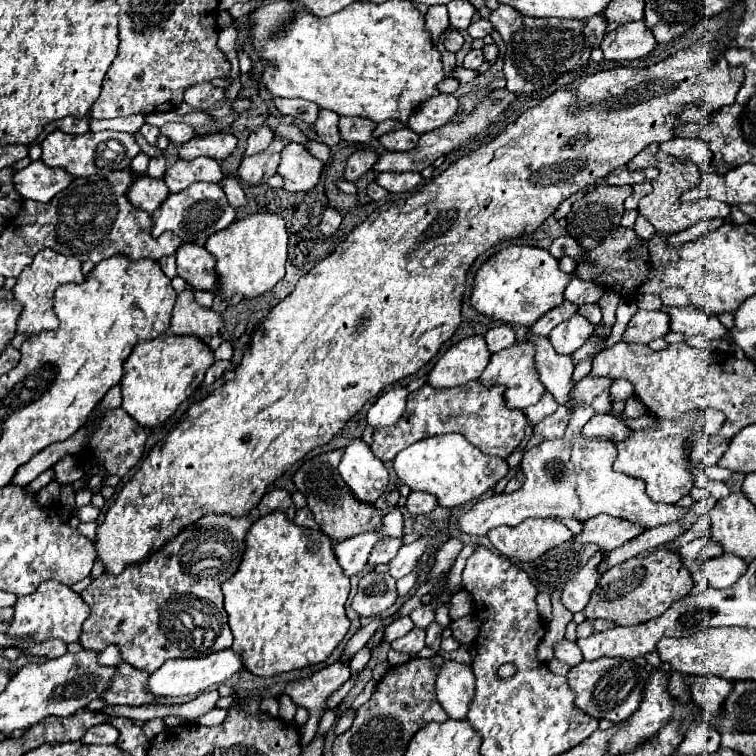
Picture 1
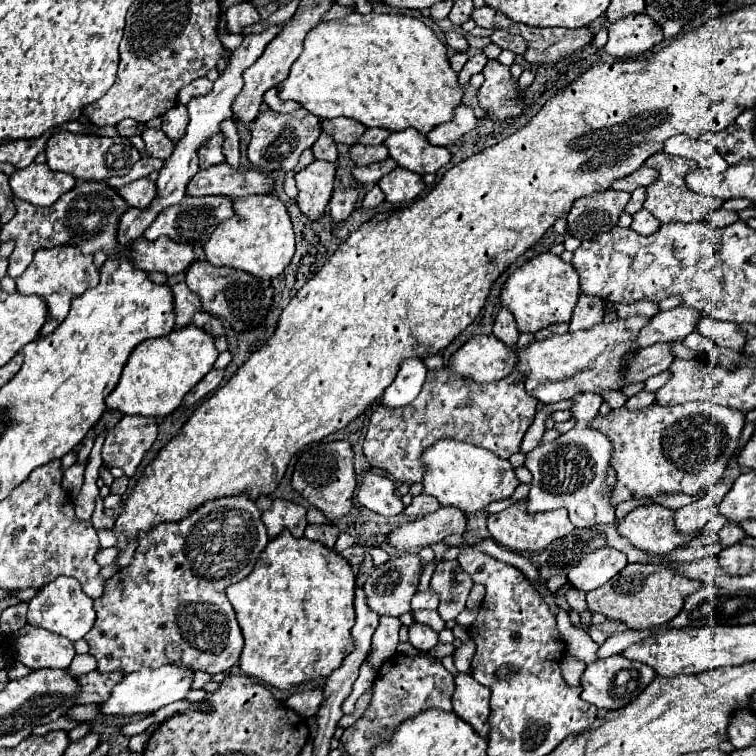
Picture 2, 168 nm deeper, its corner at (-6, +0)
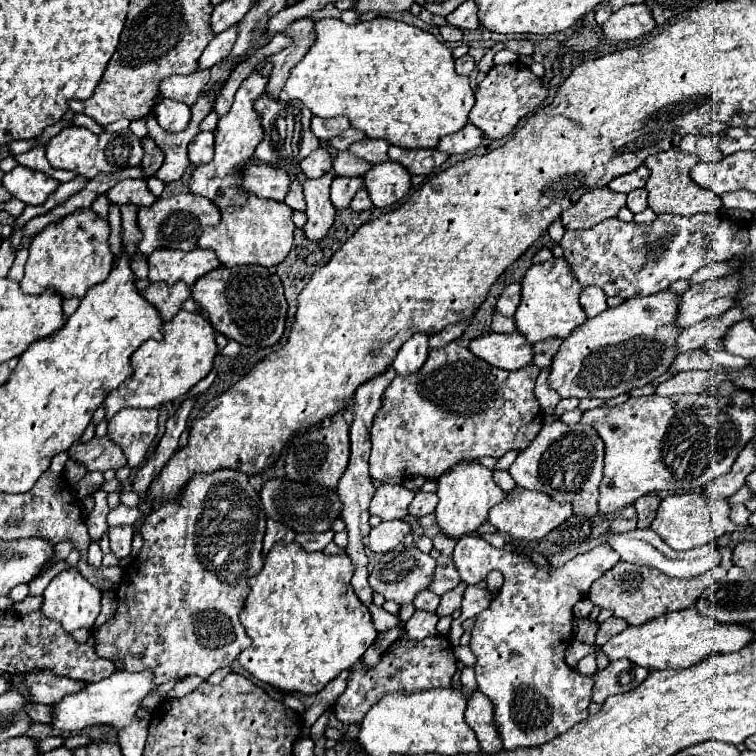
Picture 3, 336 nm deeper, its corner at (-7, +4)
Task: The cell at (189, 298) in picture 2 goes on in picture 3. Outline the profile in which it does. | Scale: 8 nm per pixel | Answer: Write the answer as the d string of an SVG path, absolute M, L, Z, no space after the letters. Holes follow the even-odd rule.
M182 282L168 286L168 284L150 284L148 288L144 288L140 292L150 304L154 304L154 308L160 312L160 316L164 320L172 320L172 316L176 316L176 312L182 308L182 302L190 296L190 288Z

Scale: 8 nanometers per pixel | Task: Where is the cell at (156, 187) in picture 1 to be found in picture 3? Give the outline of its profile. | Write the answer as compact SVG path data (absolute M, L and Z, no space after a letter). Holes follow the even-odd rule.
M122 180L106 192L106 198L118 206L150 206L154 202L154 196L146 188L146 180Z

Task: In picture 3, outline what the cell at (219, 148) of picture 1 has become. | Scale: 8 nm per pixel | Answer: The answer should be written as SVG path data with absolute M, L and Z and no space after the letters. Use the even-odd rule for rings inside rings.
M200 132L188 144L188 160L194 166L210 162L214 156L214 132Z

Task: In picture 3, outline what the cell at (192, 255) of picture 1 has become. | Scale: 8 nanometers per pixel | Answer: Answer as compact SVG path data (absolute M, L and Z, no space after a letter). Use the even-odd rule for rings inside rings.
M220 266L192 286L192 298L200 304L200 312L212 322L214 330L224 334L228 340L236 340L238 344L266 348L276 344L284 334L288 302L274 268Z

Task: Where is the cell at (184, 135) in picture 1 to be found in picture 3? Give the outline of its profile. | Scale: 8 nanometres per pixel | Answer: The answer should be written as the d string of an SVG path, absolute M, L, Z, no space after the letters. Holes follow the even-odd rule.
M162 100L154 106L158 124L168 132L182 132L190 122L190 108L176 100Z

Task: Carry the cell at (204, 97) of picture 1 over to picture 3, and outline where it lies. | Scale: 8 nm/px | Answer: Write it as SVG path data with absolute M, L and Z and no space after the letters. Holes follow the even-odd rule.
M194 72L188 76L170 76L168 80L160 82L160 94L164 98L176 100L176 102L184 102L188 106L192 106L198 98L198 94L202 92L202 88L208 84L210 72Z

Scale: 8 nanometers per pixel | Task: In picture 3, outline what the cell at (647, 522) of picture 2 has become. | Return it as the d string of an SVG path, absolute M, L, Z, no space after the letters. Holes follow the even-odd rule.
M704 492L676 494L660 502L656 520L652 522L652 530L664 542L668 542L674 550L690 550L690 548L708 544L724 534L744 532L748 528L748 526L740 528L738 524L732 524L732 520L728 518L728 510L730 510L728 500L704 500Z

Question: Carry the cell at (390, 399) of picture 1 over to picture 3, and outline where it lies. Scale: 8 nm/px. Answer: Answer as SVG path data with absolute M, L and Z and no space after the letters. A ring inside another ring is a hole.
M416 332L410 340L402 344L392 366L396 368L398 374L412 374L422 368L426 358L428 358L428 336L424 332Z

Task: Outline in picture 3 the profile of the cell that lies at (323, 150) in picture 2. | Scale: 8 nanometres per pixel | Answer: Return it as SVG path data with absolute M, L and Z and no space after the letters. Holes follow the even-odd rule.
M326 148L314 150L310 156L306 156L300 162L300 168L302 168L302 174L306 178L320 178L320 176L328 174L328 170L332 168L332 160L330 160L328 150Z

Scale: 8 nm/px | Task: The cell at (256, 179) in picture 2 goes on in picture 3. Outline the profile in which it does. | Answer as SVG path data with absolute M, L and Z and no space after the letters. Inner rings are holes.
M248 164L242 176L242 188L254 192L260 198L270 198L276 202L284 202L288 190L292 186L290 174L278 166L270 164Z

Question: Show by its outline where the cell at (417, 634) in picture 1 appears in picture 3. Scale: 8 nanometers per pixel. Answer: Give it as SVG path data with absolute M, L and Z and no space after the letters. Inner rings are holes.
M416 610L412 618L404 624L404 630L408 634L400 636L390 644L390 648L382 654L380 662L372 668L366 668L364 660L358 660L350 668L350 678L346 684L346 690L336 698L334 702L334 714L344 724L360 724L366 712L376 704L380 698L384 698L390 692L418 692L418 690L430 690L430 688L450 688L452 674L456 672L456 658L452 654L452 644L446 636L436 634L436 622L438 616L432 612Z

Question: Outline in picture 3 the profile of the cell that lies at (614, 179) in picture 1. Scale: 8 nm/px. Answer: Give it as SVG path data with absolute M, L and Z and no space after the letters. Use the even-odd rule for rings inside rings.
M642 164L642 166L636 168L634 172L628 172L628 174L624 174L624 176L614 178L614 180L608 184L608 188L614 190L614 192L624 192L624 194L628 194L628 192L632 192L632 190L636 190L636 188L644 188L648 176L650 176L650 170Z

